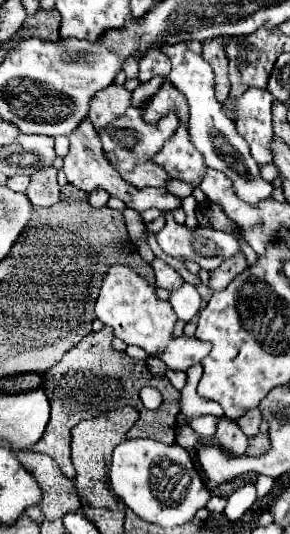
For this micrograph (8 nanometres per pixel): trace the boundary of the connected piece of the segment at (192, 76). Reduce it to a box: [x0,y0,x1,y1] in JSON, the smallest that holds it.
[160,43,274,203]

